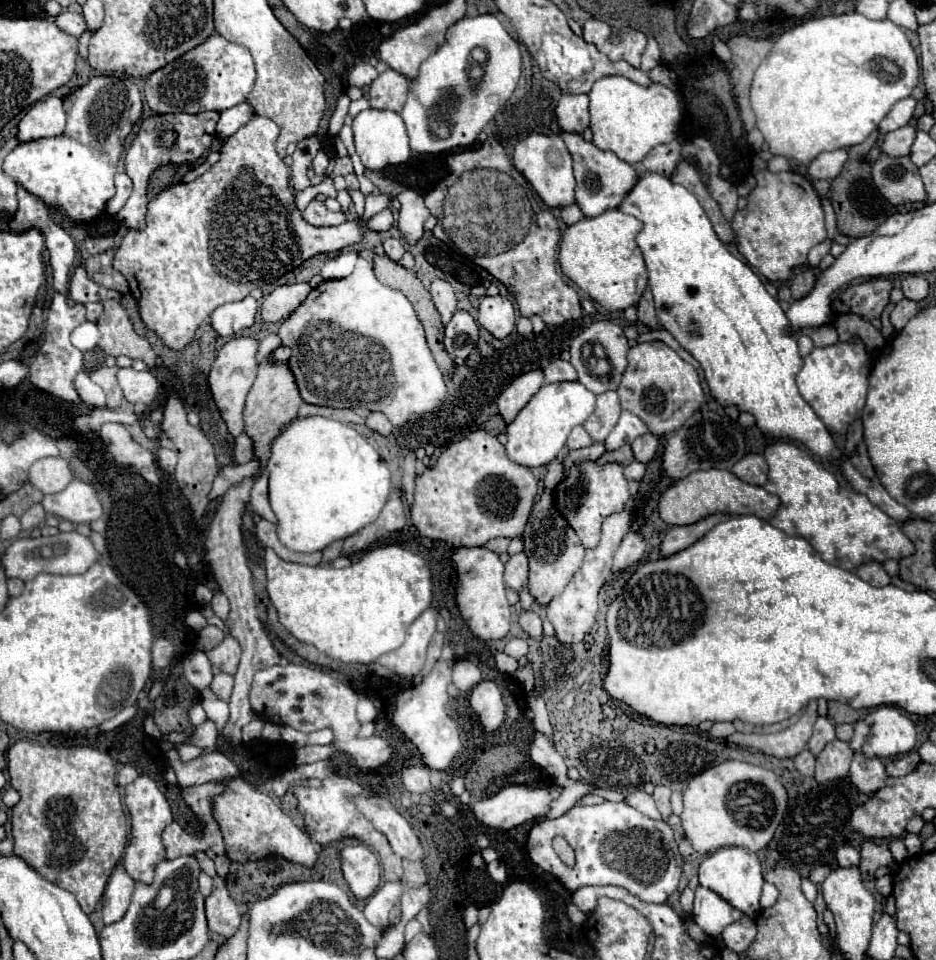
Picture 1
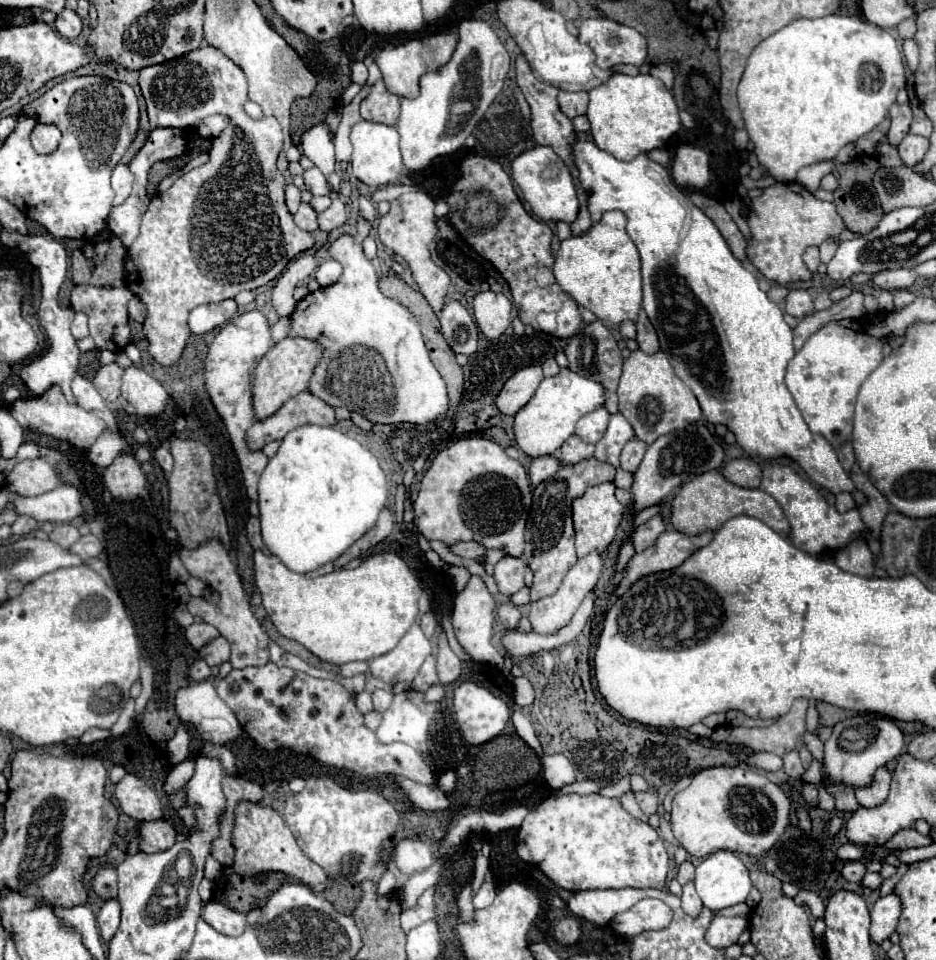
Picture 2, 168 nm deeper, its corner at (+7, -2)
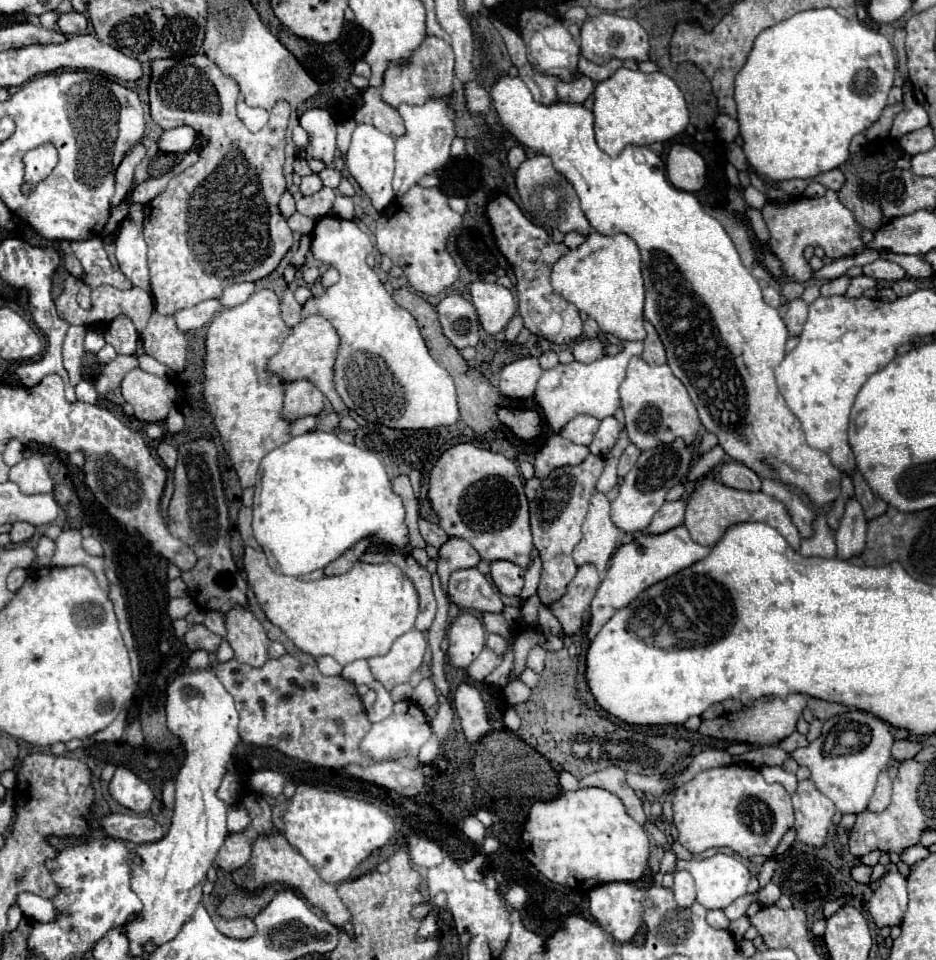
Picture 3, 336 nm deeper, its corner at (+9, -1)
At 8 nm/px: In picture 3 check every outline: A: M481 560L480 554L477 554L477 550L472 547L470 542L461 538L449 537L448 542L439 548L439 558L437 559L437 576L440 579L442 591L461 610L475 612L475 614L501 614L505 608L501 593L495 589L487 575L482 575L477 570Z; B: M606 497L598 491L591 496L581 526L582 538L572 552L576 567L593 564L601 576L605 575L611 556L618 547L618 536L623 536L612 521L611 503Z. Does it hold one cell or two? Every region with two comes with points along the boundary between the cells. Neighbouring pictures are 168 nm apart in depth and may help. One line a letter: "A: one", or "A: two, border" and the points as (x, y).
A: two, border (476, 567), (456, 569), (448, 577), (447, 591), (449, 596)
B: one

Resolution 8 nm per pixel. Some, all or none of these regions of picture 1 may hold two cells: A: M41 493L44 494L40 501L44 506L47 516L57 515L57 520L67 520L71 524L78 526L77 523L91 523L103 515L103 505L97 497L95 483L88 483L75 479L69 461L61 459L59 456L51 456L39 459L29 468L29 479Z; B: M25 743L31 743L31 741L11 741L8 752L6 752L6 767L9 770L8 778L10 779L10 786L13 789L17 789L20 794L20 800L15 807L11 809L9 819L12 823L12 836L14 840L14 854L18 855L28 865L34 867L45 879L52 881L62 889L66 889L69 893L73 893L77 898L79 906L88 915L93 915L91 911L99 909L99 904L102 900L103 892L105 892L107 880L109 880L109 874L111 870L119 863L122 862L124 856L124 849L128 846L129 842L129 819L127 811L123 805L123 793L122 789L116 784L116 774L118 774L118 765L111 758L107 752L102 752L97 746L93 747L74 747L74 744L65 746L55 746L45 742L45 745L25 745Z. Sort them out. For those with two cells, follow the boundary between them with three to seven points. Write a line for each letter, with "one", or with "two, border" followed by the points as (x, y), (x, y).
A: two, border (74, 479), (59, 492), (44, 495)
B: one

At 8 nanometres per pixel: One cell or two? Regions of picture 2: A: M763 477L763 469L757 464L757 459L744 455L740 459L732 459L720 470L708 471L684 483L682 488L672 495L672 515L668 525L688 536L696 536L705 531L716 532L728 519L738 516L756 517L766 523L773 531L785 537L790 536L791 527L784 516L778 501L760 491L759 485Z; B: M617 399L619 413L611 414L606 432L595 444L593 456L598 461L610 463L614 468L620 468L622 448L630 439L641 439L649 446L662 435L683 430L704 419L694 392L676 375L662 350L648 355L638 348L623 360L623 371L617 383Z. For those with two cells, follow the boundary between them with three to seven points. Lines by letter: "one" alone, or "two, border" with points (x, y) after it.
A: two, border (720, 470), (724, 476), (735, 484), (758, 488)
B: two, border (619, 411), (632, 427), (635, 437)

